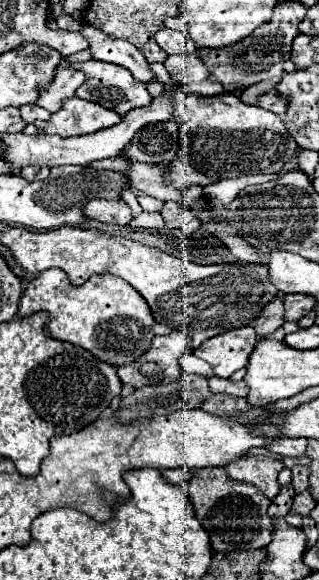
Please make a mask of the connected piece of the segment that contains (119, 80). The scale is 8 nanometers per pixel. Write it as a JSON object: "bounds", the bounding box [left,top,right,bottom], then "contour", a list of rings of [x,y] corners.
{"bounds":[73,59,151,115],"contour":[[[89,59],[85,63],[73,63],[75,69],[81,69],[85,75],[87,75],[87,81],[77,89],[77,97],[85,99],[85,101],[93,101],[93,103],[99,103],[101,107],[105,109],[111,109],[115,111],[117,115],[125,115],[129,113],[131,109],[137,109],[137,107],[145,107],[151,103],[151,95],[147,91],[147,87],[137,81],[129,69],[121,67],[121,65],[111,65],[107,61],[95,61],[95,59]]]}

